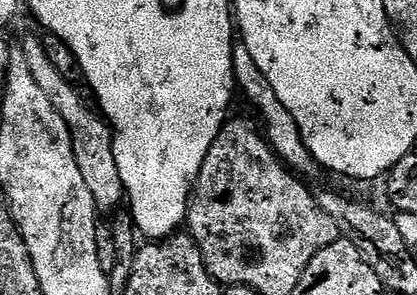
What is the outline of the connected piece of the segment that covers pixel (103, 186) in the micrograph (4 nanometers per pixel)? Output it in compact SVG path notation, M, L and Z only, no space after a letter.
M29 37L22 43L25 52L23 64L29 68L30 77L39 85L39 91L49 103L59 112L60 117L67 123L70 141L73 143L73 160L77 166L78 176L88 193L91 201L103 211L113 211L124 202L124 189L118 168L115 166L112 130L108 124L90 107L83 103L78 93L67 83L62 73L57 69L49 53L36 41Z

